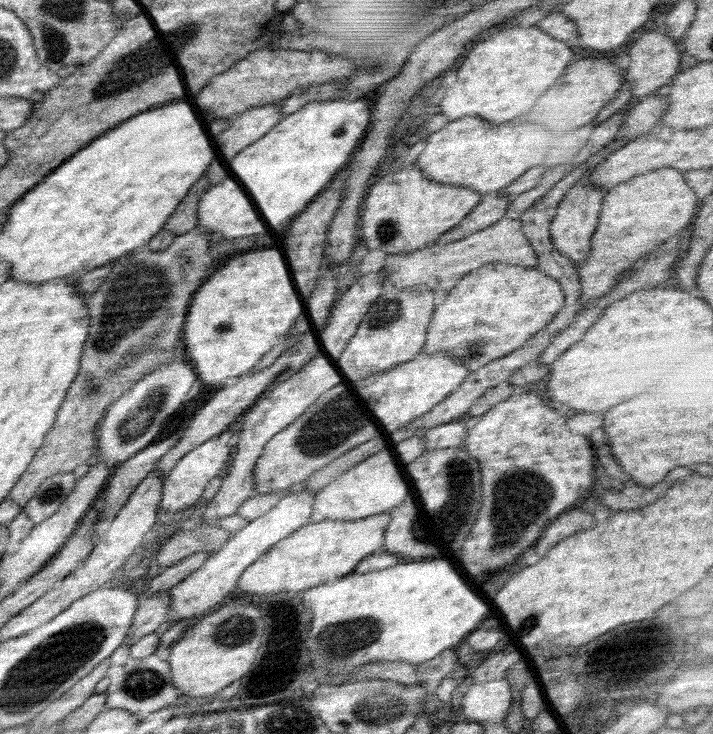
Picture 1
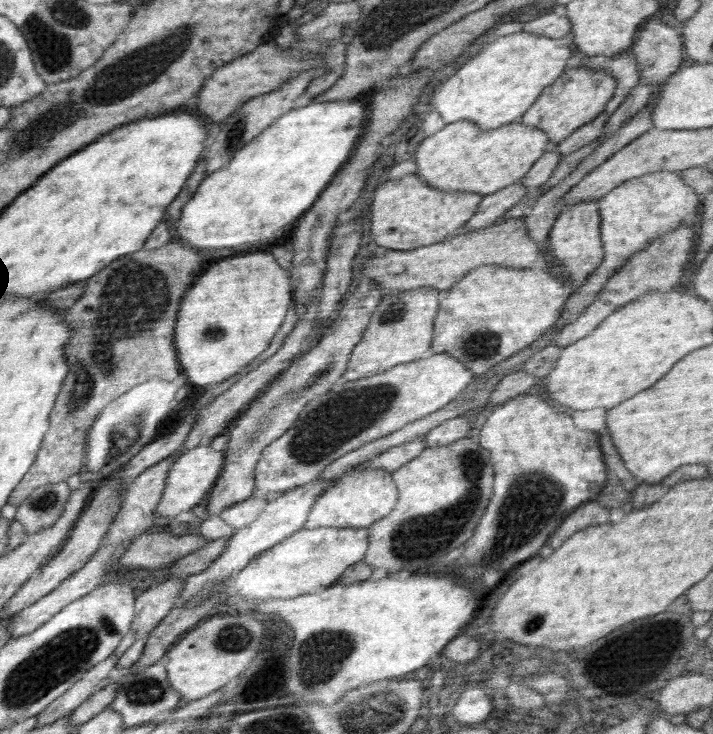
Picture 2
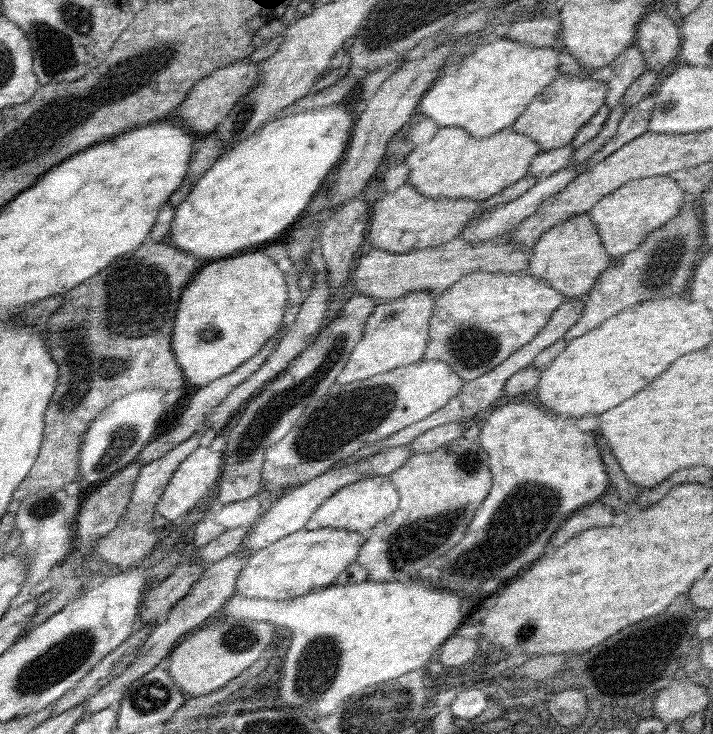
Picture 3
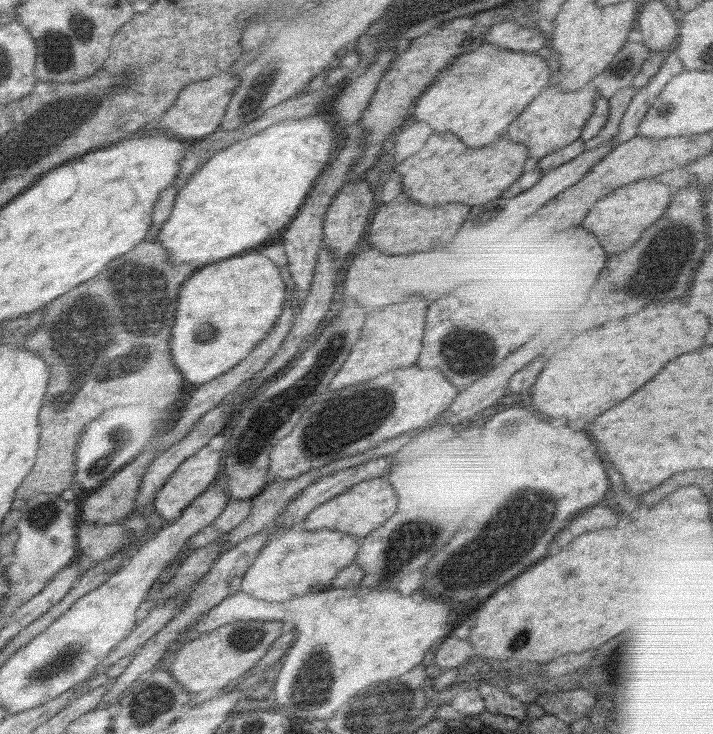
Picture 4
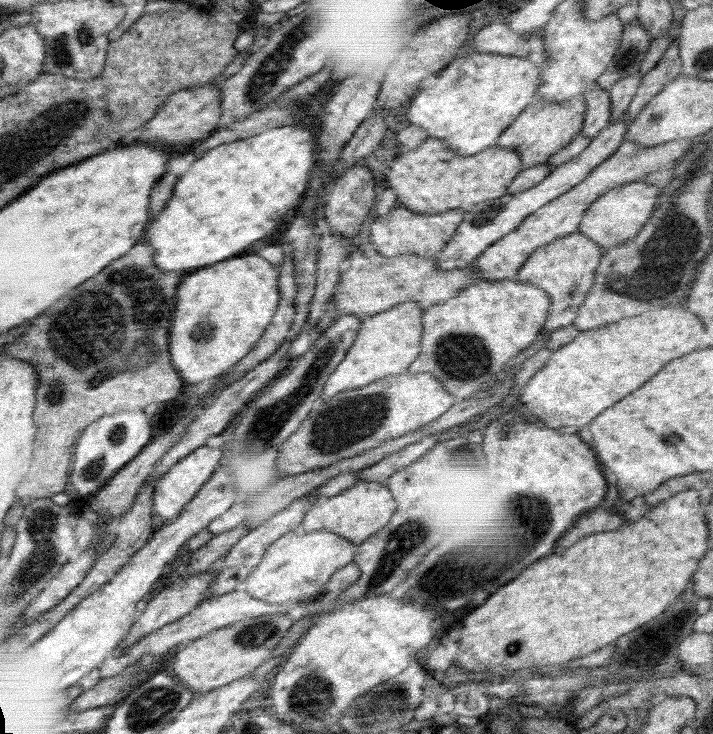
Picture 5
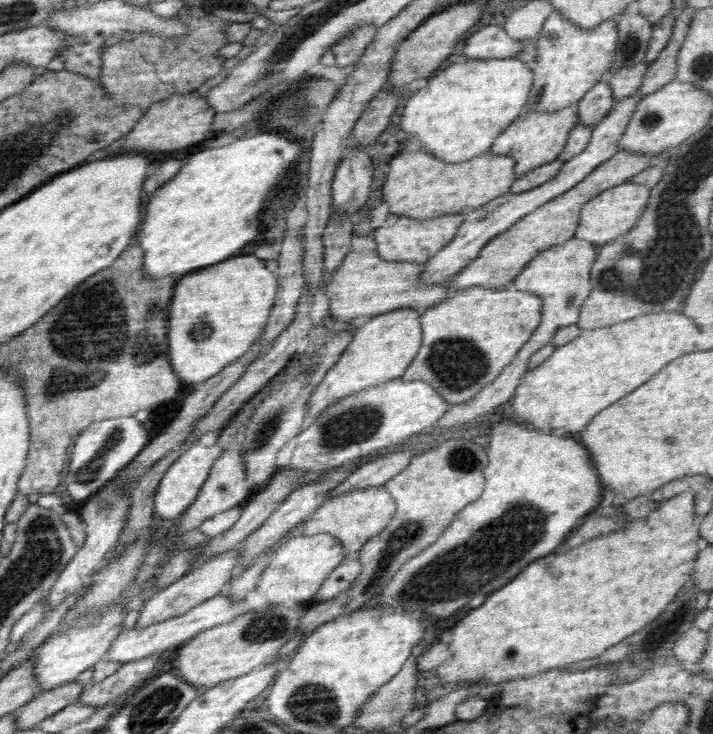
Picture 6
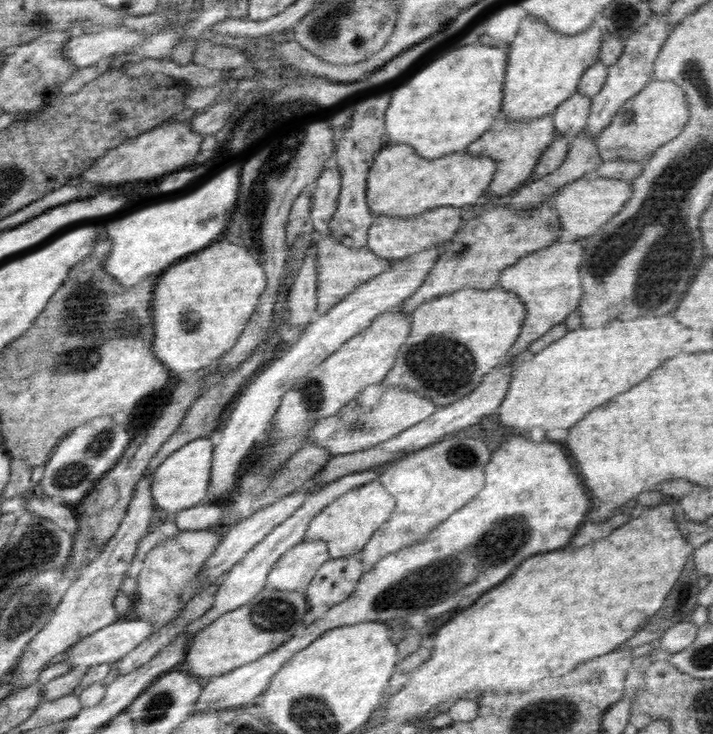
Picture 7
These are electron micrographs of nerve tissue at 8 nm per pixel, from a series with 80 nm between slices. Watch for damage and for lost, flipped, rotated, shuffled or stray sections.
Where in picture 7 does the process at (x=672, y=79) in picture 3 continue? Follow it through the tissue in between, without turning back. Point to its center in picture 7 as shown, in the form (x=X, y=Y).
(x=660, y=112)

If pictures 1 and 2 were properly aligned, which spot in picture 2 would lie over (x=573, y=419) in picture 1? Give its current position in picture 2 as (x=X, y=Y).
(x=582, y=414)

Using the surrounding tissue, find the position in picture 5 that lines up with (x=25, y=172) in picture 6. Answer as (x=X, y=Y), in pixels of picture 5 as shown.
(x=25, y=172)

